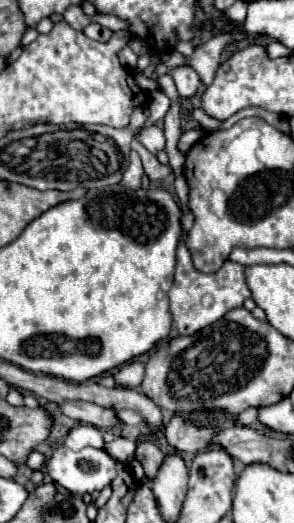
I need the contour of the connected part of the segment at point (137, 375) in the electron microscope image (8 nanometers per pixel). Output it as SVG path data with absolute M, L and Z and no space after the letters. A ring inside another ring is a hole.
M140 361L126 363L114 377L122 387L138 387L144 377L144 363L140 363Z

